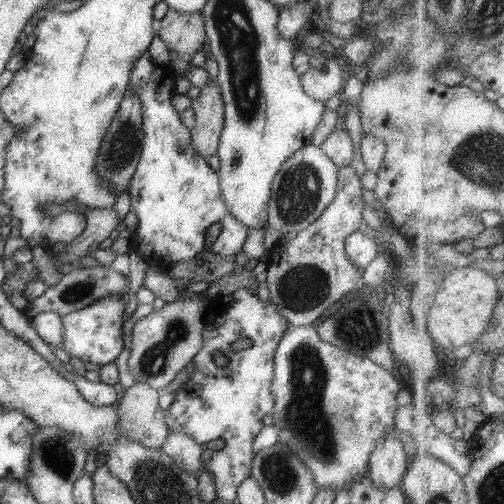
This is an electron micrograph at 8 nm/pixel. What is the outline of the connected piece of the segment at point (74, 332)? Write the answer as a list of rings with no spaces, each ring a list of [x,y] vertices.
[[[107,296],[107,298],[95,300],[89,306],[60,316],[61,326],[63,326],[63,332],[61,332],[63,350],[69,355],[79,358],[81,362],[89,362],[93,366],[102,367],[113,362],[122,349],[121,328],[124,308],[125,299]]]

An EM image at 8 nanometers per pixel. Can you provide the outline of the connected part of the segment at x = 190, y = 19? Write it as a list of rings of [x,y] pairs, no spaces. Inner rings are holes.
[[[168,9],[161,18],[158,37],[172,57],[189,61],[205,44],[206,36],[201,12],[185,14]]]

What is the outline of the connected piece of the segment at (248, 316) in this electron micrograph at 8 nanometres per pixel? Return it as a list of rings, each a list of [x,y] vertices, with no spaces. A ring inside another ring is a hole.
[[[242,287],[209,299],[208,306],[201,333],[203,346],[189,362],[193,371],[187,381],[173,392],[173,402],[163,411],[163,422],[169,432],[183,432],[202,446],[200,466],[211,474],[215,498],[230,503],[236,500],[236,488],[251,474],[251,443],[263,426],[261,419],[273,408],[274,350],[289,325],[269,300],[262,302]],[[242,337],[249,340],[249,346],[232,350],[231,344]],[[215,352],[225,356],[225,366],[215,365]]]

